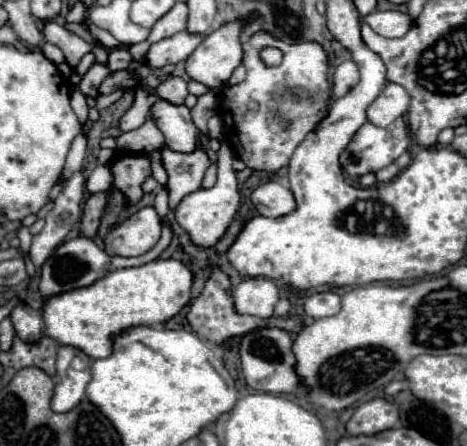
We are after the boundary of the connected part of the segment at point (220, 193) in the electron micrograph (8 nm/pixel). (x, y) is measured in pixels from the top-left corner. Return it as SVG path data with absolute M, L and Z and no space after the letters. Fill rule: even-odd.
M222 143L220 151L218 151L218 181L216 181L216 185L210 189L198 189L194 193L188 193L174 209L178 225L184 231L188 231L188 235L192 237L192 241L196 245L212 247L224 235L224 231L228 229L228 225L234 219L236 209L239 208L240 187L236 181L236 173L232 169L232 161L234 161L234 153L232 153L230 145Z

